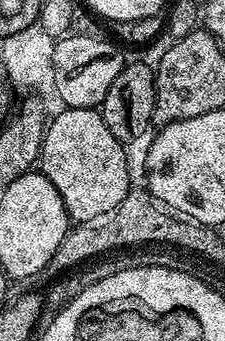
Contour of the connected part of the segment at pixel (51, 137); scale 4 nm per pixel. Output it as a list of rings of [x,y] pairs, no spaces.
[[[67,108],[46,125],[37,168],[49,182],[53,182],[53,186],[57,186],[57,194],[61,194],[61,202],[65,202],[68,217],[80,224],[89,222],[89,218],[109,214],[109,210],[121,206],[121,198],[132,190],[127,152],[120,140],[113,138],[109,126],[105,126],[102,111]]]

